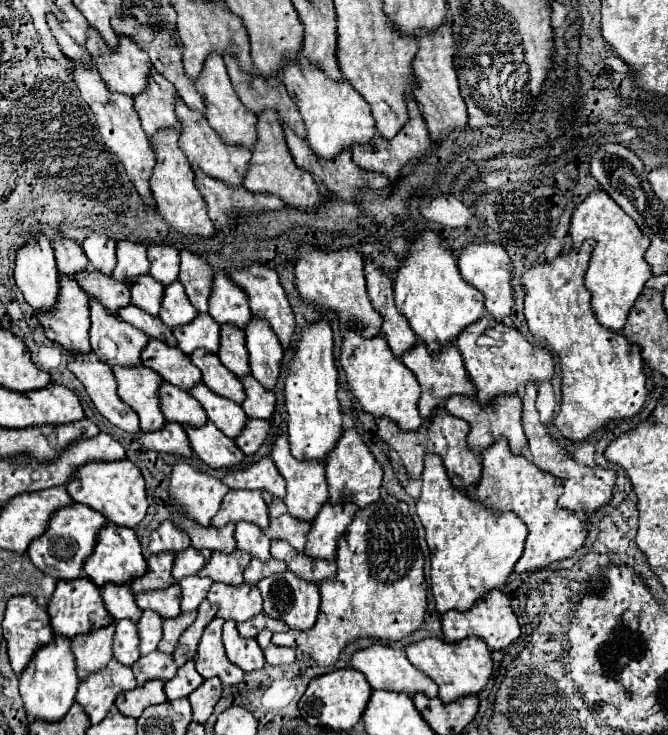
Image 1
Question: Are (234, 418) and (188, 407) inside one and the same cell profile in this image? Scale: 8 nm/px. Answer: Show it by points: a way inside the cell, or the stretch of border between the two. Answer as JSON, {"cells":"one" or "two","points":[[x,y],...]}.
{"cells":"two","points":[[189,391],[189,393],[194,398],[196,398],[196,400],[202,405],[202,408],[204,408],[204,412],[207,414],[208,421]]}

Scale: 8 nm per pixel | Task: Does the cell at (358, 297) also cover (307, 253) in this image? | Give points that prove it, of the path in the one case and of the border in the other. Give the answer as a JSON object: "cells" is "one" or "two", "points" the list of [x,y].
{"cells":"one","points":[[323,288]]}

